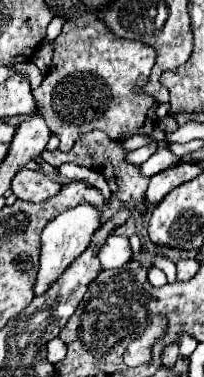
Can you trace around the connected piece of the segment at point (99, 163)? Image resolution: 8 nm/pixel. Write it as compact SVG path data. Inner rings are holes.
M91 131L91 133L87 133L83 139L79 139L79 141L73 145L73 149L71 149L69 153L61 153L59 149L57 149L57 151L45 149L41 157L43 157L49 165L53 165L53 167L61 167L61 165L65 165L65 163L77 163L77 165L87 167L87 169L97 169L99 173L105 175L105 179L107 179L107 183L109 183L109 187L111 187L111 193L117 195L123 205L127 205L127 207L131 207L131 209L133 209L133 205L135 205L135 209L137 209L139 213L145 213L147 203L145 203L143 195L145 195L145 191L147 191L149 177L145 177L145 175L141 173L141 167L139 167L139 165L127 163L127 161L125 161L125 155L127 155L127 151L121 147L119 141L109 139L107 135L103 135L103 131Z

